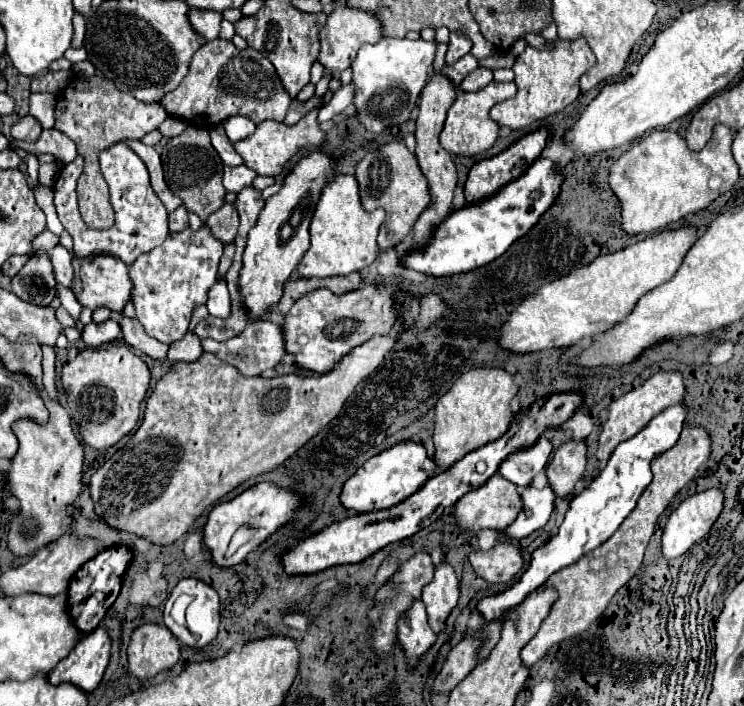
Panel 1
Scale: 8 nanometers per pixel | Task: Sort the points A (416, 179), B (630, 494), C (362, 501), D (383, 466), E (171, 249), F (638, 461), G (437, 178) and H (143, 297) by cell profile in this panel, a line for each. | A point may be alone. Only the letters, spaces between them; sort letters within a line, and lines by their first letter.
A
B F
C D
E H
G

